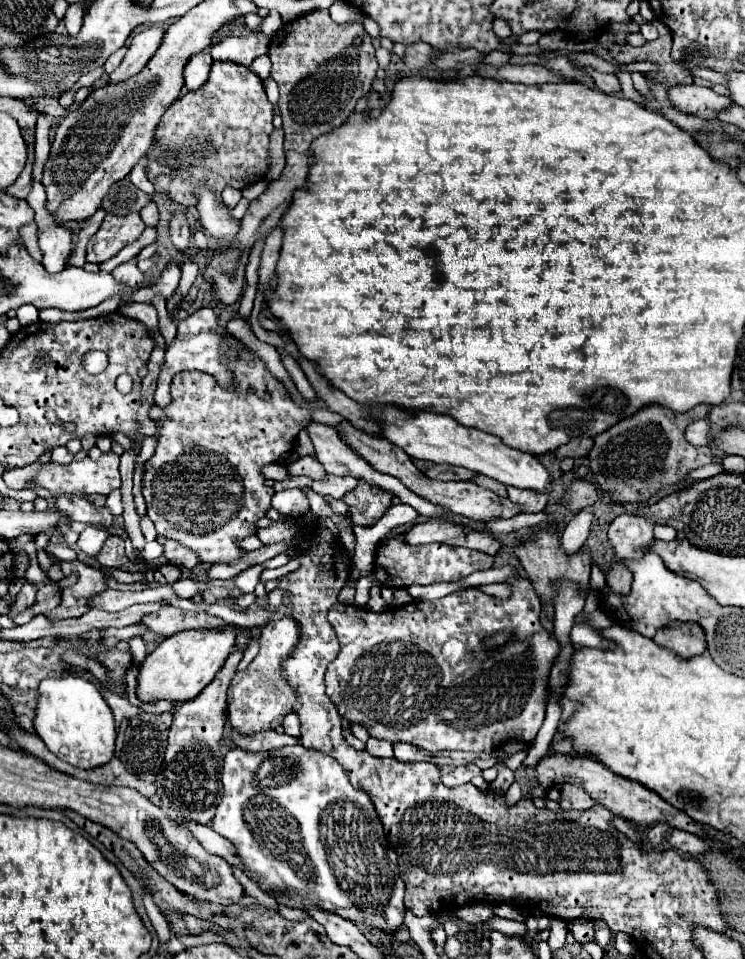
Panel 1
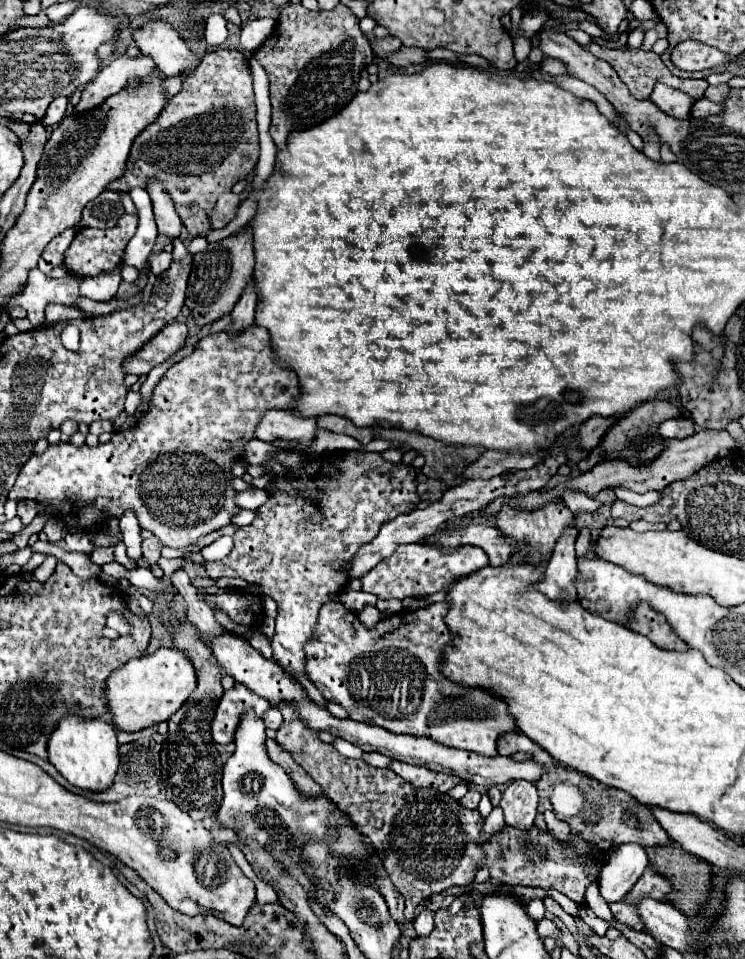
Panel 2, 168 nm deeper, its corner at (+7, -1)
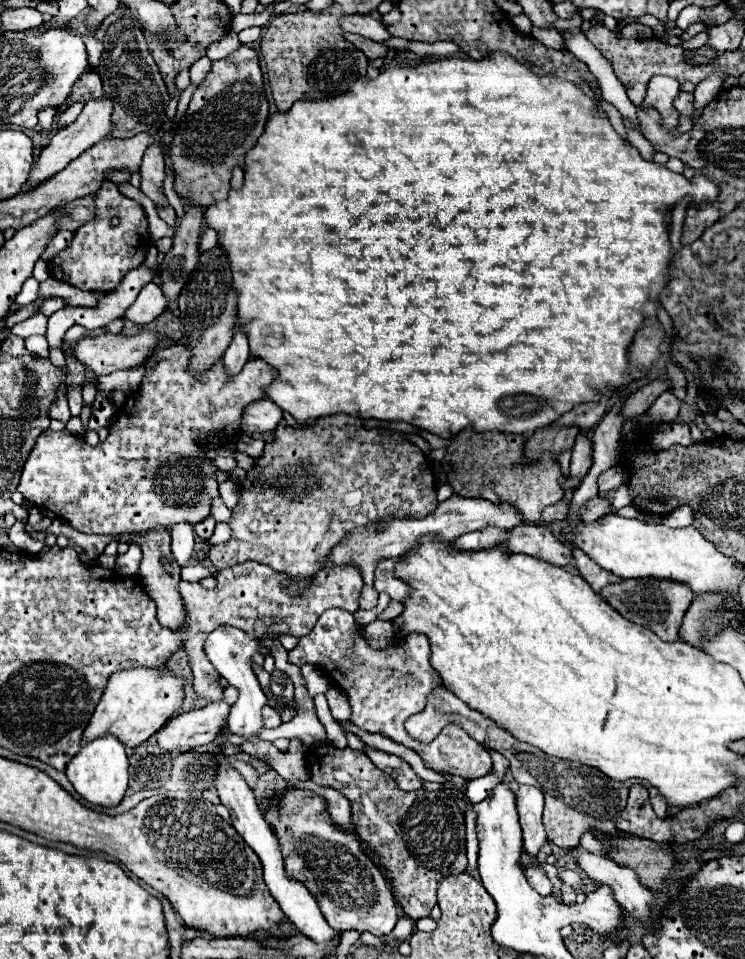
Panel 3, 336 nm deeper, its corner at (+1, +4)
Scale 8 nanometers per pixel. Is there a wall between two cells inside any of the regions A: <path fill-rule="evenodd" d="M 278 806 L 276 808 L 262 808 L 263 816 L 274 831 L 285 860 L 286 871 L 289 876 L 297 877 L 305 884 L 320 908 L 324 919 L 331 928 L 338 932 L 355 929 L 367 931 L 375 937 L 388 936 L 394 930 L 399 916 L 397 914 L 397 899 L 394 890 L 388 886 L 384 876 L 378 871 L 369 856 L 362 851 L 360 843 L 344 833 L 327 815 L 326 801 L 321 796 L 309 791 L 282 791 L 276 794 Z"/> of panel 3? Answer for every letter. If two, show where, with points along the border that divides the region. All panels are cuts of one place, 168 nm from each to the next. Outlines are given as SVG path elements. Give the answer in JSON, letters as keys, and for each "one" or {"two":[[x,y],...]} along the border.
{"A":"one"}

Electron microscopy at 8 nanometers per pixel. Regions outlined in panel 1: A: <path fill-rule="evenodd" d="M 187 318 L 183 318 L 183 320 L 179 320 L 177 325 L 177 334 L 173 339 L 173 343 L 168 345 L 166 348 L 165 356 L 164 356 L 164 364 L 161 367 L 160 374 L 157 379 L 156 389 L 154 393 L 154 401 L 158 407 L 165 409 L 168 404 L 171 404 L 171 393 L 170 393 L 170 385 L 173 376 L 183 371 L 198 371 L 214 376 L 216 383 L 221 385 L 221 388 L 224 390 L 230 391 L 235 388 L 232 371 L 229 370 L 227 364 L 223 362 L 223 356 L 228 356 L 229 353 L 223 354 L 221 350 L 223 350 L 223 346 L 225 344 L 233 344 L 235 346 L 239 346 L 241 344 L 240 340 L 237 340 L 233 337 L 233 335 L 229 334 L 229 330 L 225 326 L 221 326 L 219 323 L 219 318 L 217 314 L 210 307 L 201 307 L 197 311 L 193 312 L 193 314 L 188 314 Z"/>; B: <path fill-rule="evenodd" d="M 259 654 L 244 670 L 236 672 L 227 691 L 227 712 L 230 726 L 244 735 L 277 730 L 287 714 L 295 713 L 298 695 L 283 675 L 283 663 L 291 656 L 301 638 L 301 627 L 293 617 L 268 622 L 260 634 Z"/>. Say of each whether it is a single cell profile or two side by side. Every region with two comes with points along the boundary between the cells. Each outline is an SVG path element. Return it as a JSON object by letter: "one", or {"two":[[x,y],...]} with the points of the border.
{"A":"one","B":"one"}

